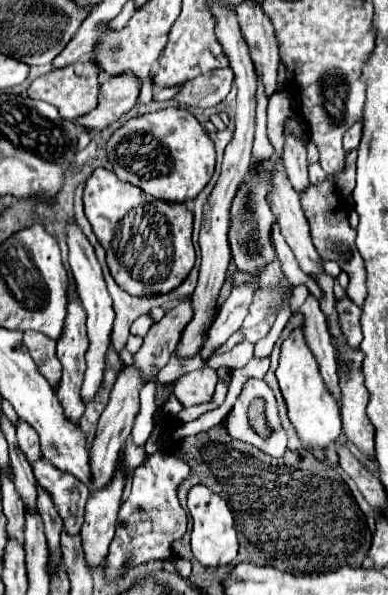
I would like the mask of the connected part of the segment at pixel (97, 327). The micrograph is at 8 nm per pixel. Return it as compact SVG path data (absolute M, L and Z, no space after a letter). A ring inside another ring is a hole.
M68 222L64 232L66 232L68 250L70 250L70 268L72 268L72 274L74 274L74 280L76 280L76 290L78 290L82 306L84 306L84 310L88 314L86 326L88 326L90 348L86 352L88 370L86 370L86 378L84 378L84 386L82 386L82 400L88 402L88 400L94 398L94 394L96 394L96 390L100 386L102 374L104 374L104 352L106 352L108 342L110 342L110 330L112 330L112 322L114 322L114 312L112 312L112 298L106 292L106 284L104 284L104 278L102 278L102 268L100 268L100 264L96 260L92 244L88 242L88 238L84 236L84 232L80 230L80 226L76 222Z

